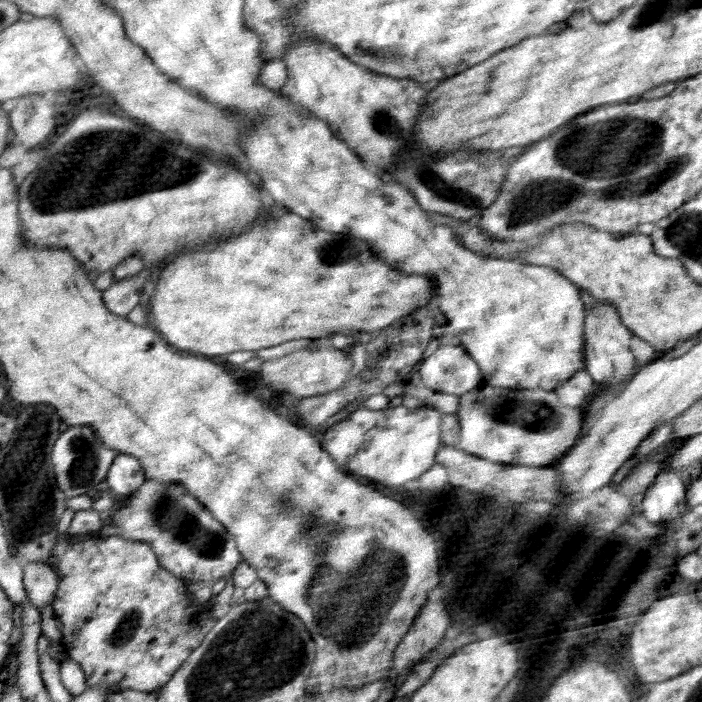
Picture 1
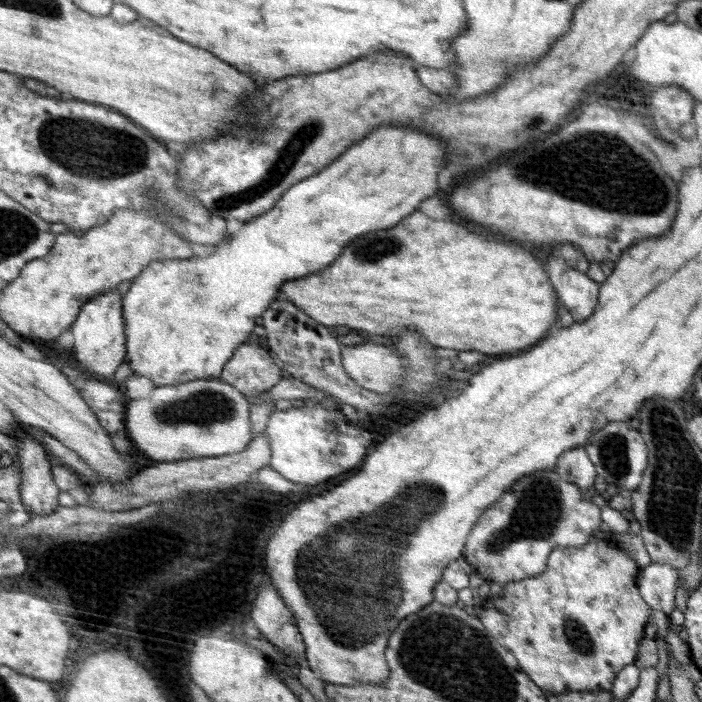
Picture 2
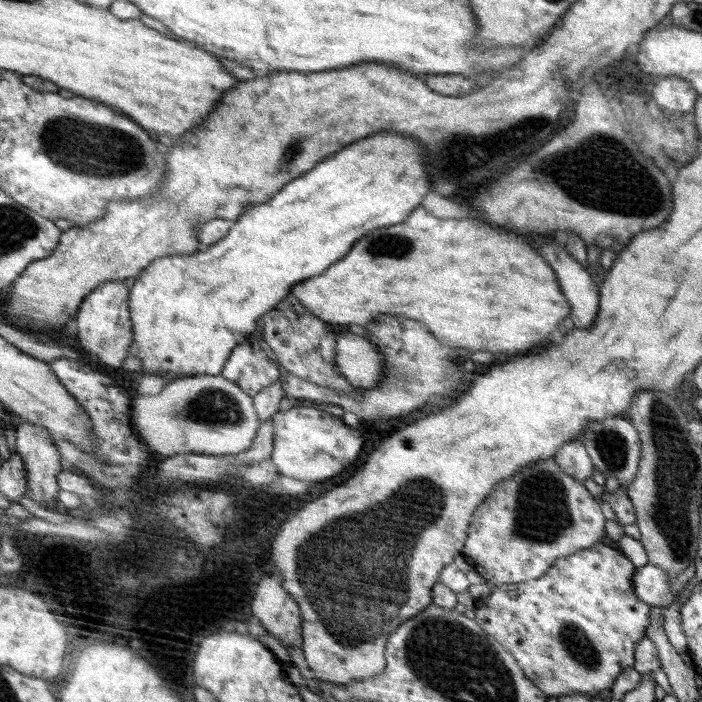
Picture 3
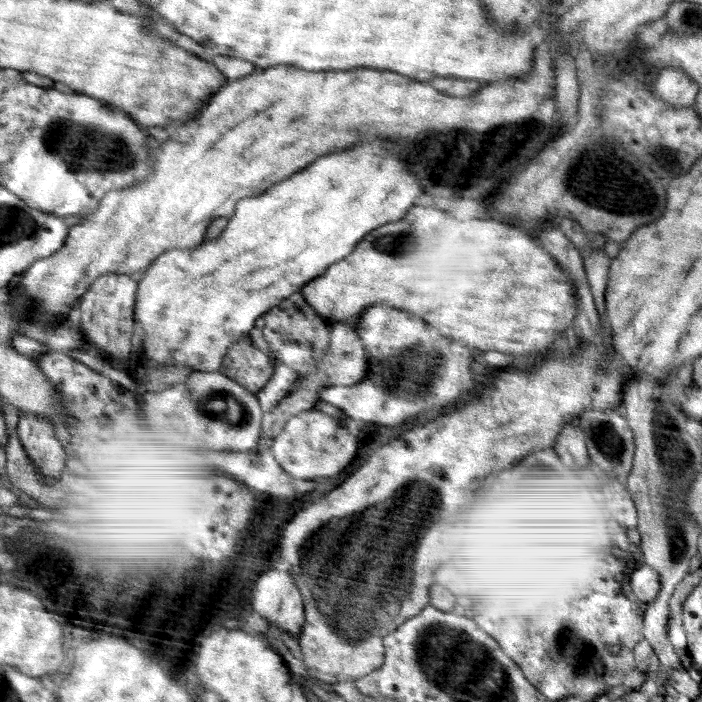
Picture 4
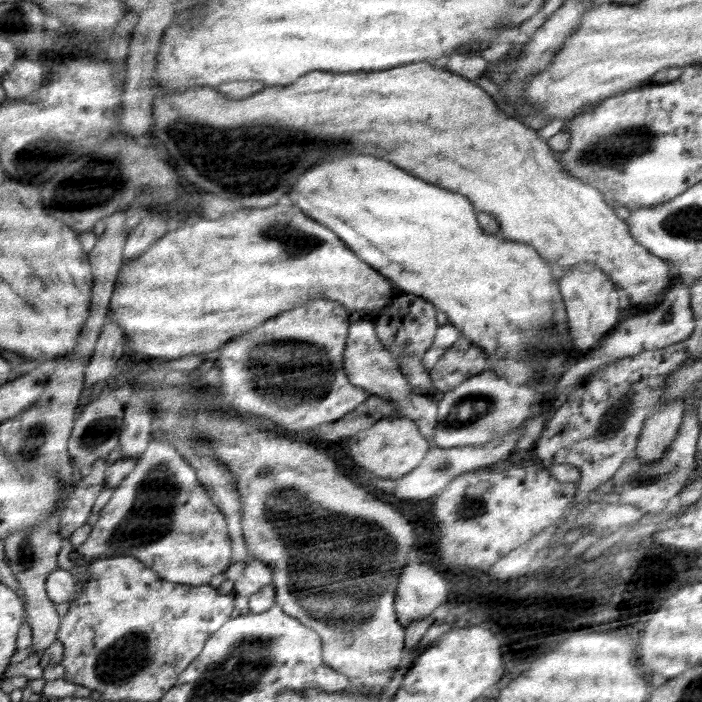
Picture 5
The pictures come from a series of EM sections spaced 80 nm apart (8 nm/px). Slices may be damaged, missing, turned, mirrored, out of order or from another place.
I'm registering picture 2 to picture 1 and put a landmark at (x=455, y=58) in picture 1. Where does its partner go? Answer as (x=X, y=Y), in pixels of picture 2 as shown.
(x=246, y=58)

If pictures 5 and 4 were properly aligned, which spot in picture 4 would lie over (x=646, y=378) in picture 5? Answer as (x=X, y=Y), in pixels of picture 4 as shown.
(x=55, y=378)

